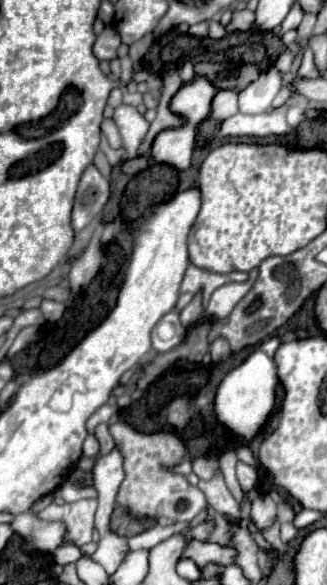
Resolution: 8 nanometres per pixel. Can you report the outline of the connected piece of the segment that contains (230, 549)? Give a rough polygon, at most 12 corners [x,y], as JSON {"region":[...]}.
{"region":[[190,539],[182,557],[198,569],[206,565],[234,565],[234,545]]}

